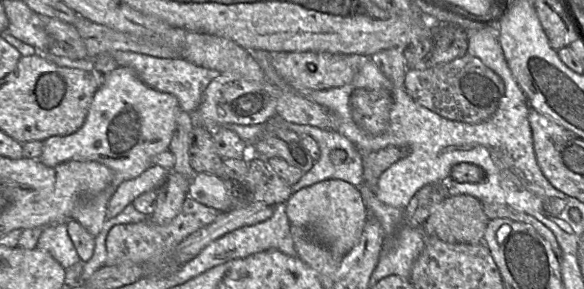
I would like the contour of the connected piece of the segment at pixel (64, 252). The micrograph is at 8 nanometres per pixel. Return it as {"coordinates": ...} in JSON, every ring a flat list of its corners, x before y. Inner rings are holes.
{"coordinates":[[67,223,44,227,36,248,48,252,65,269,81,261,68,235]]}

